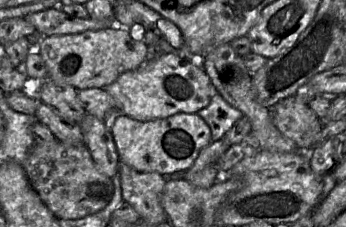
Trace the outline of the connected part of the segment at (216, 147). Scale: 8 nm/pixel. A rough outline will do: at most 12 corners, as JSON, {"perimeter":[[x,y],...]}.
{"perimeter":[[224,136],[203,148],[184,180],[211,187],[222,175],[218,161],[229,148]]}

